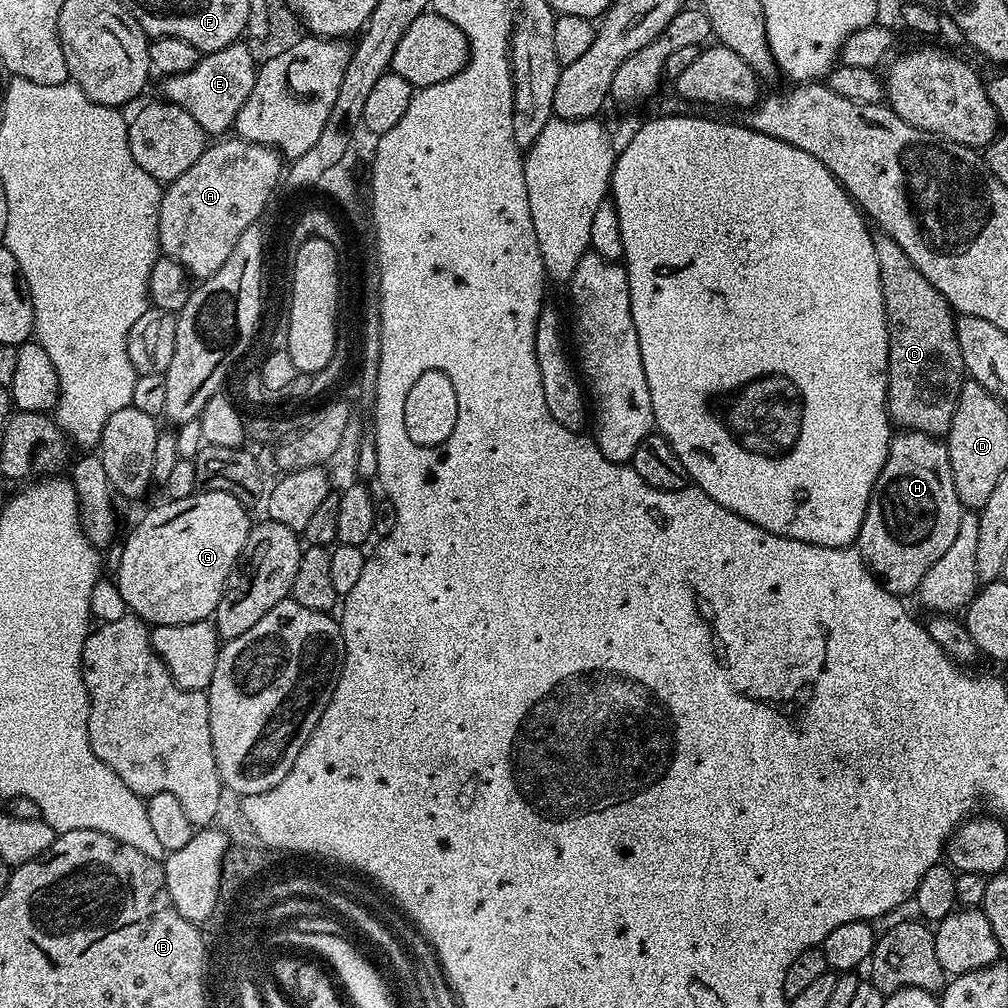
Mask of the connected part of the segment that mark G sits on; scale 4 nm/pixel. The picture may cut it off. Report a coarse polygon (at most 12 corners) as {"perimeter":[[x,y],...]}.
{"perimeter":[[234,494],[150,509],[114,583],[149,626],[209,619],[254,523]]}

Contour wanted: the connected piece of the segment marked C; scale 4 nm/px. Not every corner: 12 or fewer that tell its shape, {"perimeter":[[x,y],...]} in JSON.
{"perimeter":[[874,239],[888,414],[940,438],[966,379],[956,316]]}

